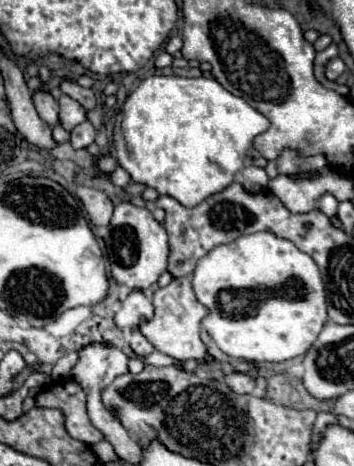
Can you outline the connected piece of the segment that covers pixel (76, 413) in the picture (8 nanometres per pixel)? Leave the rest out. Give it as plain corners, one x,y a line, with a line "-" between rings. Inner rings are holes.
67,378
65,382
63,380
51,382
35,396
35,400
37,400
37,406
63,410
65,428
73,438
77,438
89,446
103,440
103,434
99,430
95,430
89,422
83,390
71,378

